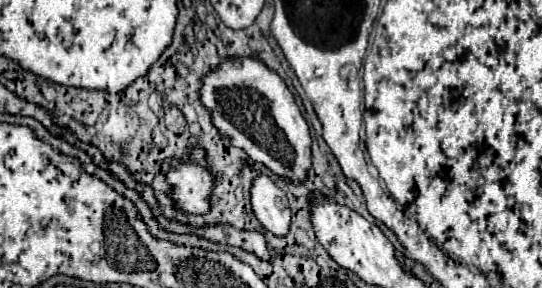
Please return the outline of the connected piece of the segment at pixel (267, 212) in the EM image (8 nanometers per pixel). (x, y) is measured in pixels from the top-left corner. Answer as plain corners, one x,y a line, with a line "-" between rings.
258,175
252,179
252,209
258,217
258,221
276,235
288,233
290,227
290,207
286,193
274,185
274,181
268,175

